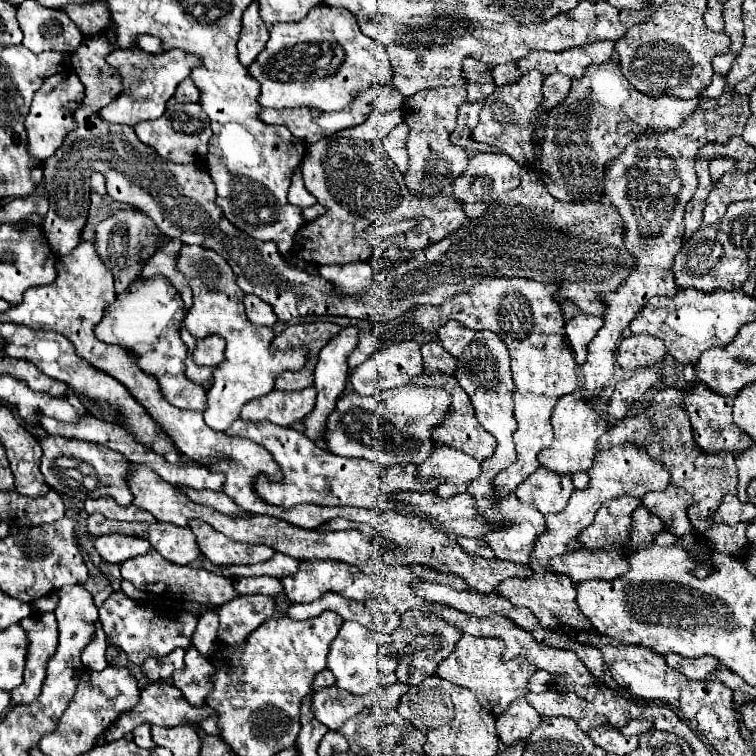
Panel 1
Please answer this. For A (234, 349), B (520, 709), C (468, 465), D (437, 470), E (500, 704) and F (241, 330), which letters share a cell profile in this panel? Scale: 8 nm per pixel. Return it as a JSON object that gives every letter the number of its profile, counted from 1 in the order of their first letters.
{"A":1,"B":2,"C":3,"D":3,"E":4,"F":1}

